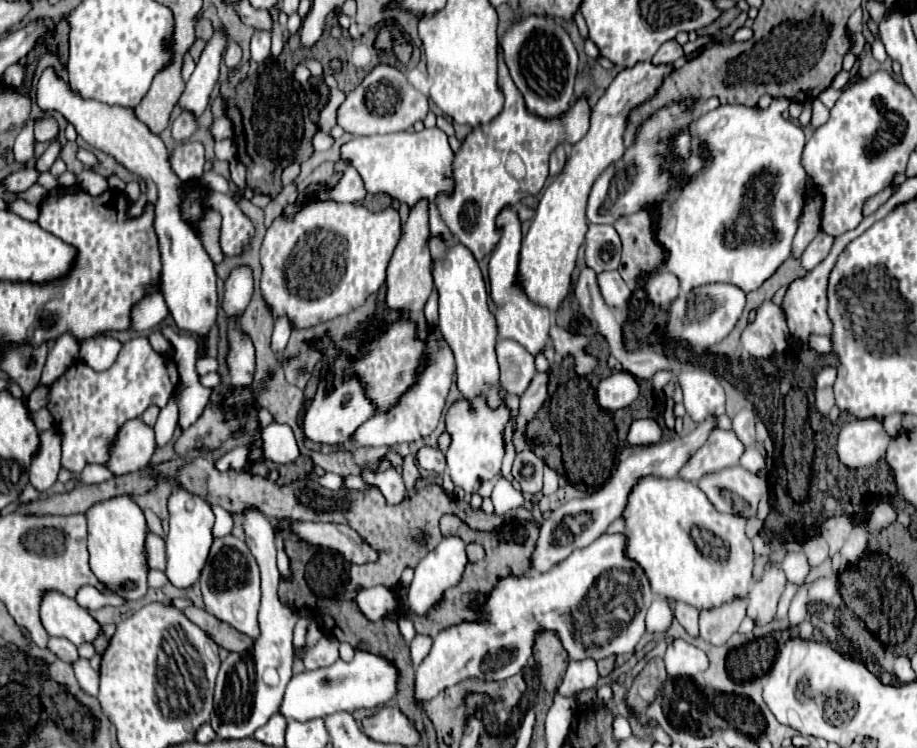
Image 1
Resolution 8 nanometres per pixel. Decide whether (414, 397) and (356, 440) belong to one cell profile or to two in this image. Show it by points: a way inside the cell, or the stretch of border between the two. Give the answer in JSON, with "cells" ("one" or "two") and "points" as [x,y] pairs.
{"cells":"one","points":[[384,434]]}

